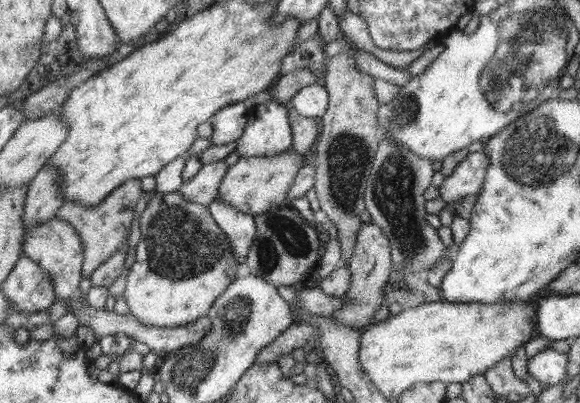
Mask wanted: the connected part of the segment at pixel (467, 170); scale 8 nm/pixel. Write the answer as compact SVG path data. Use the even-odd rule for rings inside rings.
M483 151L469 153L450 176L445 177L439 190L439 197L445 203L457 203L455 215L460 202L466 195L479 193L485 174L489 169L489 158Z

